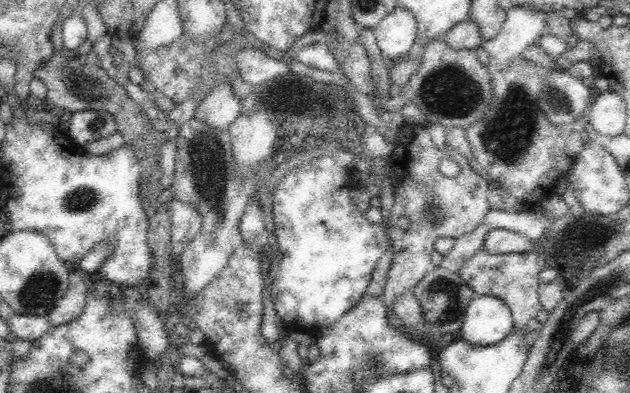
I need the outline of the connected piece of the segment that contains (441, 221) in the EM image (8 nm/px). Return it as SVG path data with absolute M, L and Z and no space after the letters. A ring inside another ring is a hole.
M421 114L418 122L410 122L409 125L404 124L395 134L394 150L390 156L389 164L392 171L394 183L394 205L390 210L387 224L385 224L385 232L387 233L390 246L393 249L393 260L391 268L387 273L386 284L384 291L381 294L382 302L385 309L393 308L393 300L396 300L399 294L412 290L412 288L432 269L430 263L431 252L434 251L433 244L438 238L449 236L449 238L461 238L464 234L471 232L484 222L485 215L490 211L489 201L487 201L487 194L490 191L490 185L487 179L484 179L482 174L475 172L475 166L468 162L467 159L457 152L447 153L437 148L433 141L431 141L431 134L429 133L429 126L433 124L424 114ZM443 158L452 158L457 162L461 171L455 177L446 177L442 175L439 166ZM405 216L411 221L411 225L407 230L402 230L397 225L397 220Z

